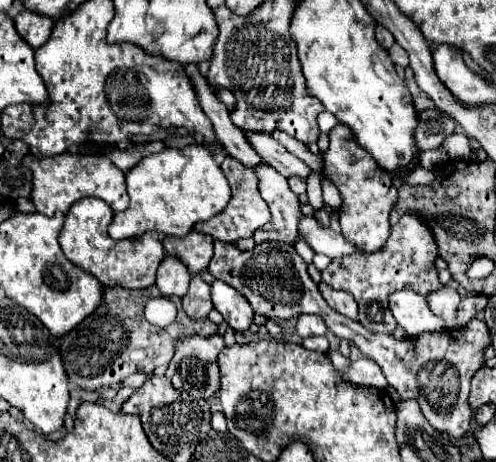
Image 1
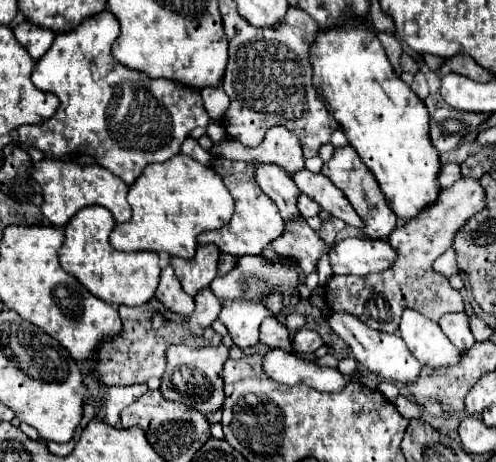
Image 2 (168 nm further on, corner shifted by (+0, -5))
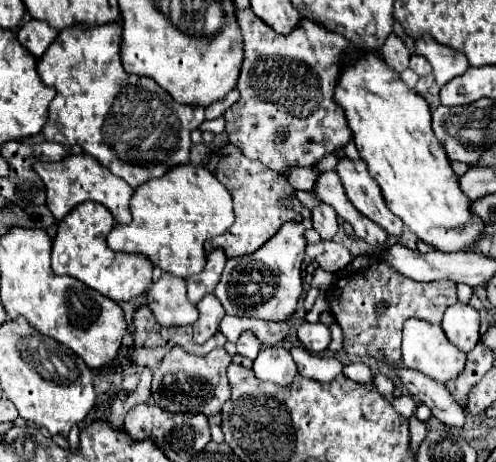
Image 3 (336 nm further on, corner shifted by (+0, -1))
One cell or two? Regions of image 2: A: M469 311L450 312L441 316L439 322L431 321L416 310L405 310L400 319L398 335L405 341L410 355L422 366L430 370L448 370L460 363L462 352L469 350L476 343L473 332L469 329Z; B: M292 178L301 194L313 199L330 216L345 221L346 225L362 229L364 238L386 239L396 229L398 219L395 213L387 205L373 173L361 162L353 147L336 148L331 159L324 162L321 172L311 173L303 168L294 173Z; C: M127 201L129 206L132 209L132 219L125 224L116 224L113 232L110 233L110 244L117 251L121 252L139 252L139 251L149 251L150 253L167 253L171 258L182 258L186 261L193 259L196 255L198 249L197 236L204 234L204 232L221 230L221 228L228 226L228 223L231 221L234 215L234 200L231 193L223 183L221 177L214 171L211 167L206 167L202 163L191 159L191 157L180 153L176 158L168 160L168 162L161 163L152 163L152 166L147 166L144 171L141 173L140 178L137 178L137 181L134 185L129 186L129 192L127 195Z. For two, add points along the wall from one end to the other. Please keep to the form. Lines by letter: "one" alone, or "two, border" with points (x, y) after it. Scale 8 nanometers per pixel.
A: two, border (438, 322), (437, 324), (442, 332), (461, 352)
B: two, border (319, 172), (322, 172), (341, 191), (363, 222), (362, 228)
C: one

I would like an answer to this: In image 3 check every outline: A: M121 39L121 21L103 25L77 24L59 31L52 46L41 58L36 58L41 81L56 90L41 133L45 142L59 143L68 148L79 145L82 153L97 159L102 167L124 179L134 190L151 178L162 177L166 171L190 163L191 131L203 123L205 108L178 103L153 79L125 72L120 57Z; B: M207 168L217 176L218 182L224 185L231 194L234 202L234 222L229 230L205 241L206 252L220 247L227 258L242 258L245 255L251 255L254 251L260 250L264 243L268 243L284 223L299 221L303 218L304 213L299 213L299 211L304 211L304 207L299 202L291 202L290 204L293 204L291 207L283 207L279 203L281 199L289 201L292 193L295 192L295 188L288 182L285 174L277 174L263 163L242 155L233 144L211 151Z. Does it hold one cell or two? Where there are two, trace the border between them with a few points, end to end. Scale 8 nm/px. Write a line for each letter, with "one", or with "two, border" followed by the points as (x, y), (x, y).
A: one
B: one

